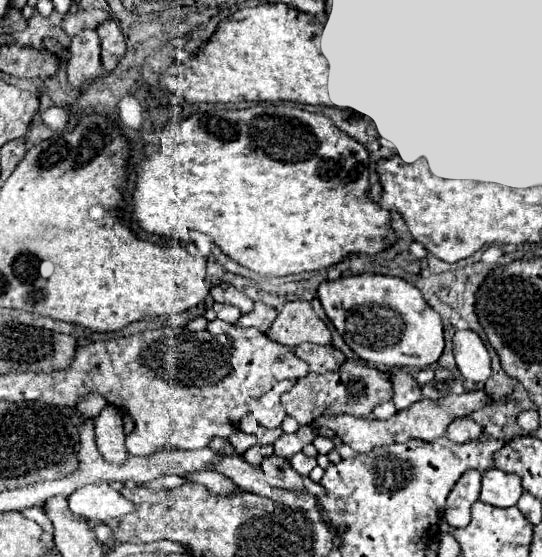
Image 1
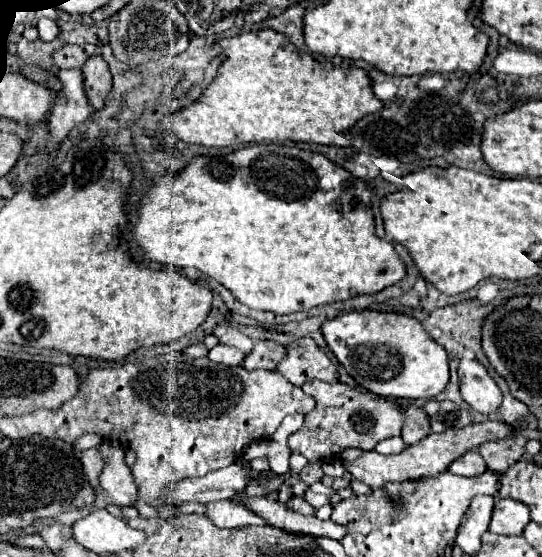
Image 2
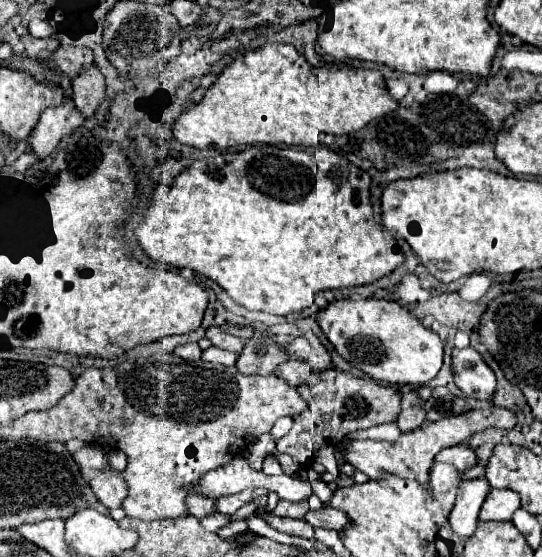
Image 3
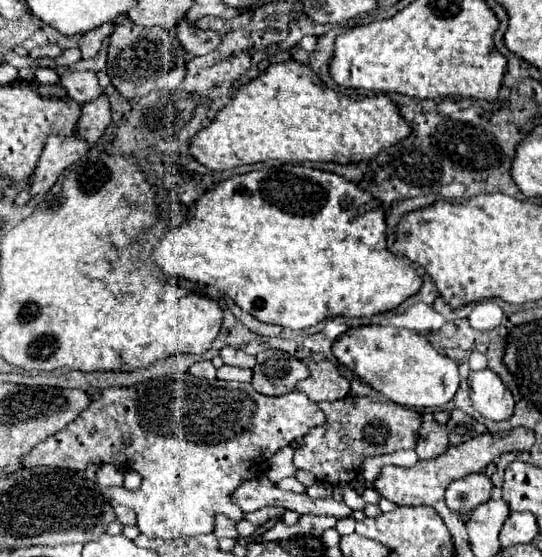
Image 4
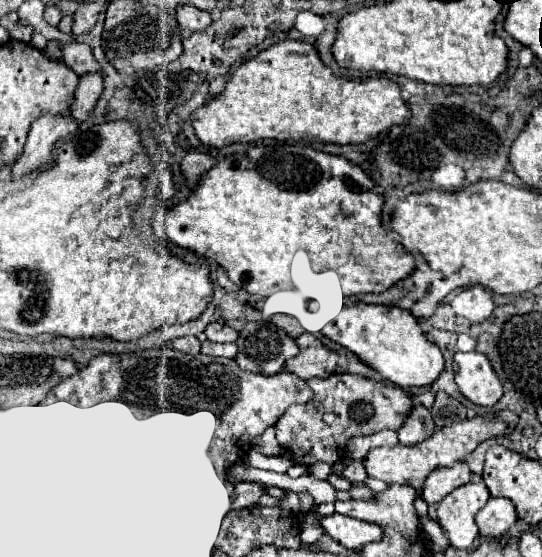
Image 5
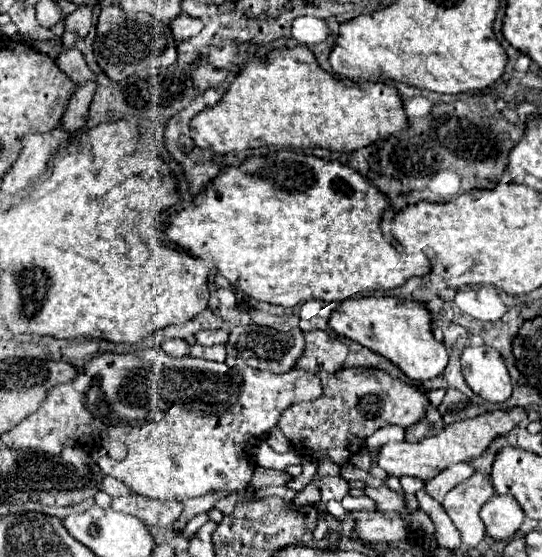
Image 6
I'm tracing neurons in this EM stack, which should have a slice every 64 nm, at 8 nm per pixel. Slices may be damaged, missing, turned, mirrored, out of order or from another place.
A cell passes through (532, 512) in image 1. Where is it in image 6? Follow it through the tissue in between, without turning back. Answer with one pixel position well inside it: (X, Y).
(540, 553)

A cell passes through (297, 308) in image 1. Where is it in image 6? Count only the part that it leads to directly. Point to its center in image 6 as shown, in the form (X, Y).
(323, 355)

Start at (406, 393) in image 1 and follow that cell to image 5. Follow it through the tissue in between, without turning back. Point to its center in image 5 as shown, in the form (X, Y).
(419, 426)

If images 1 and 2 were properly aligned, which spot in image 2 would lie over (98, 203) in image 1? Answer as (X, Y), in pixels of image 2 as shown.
(92, 235)

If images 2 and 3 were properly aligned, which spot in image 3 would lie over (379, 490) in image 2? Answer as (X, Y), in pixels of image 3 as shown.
(371, 477)

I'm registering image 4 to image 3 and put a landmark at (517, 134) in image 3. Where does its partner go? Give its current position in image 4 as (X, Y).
(525, 156)

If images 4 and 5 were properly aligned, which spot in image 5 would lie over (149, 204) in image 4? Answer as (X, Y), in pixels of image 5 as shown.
(140, 176)

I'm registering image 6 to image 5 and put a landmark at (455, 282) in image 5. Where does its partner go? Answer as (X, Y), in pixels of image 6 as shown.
(462, 278)

